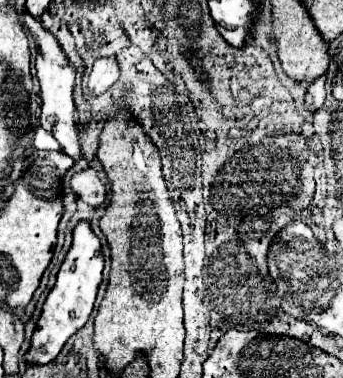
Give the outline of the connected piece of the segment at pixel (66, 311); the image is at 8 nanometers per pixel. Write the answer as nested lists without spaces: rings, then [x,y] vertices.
[[[81,221],[73,231],[73,245],[65,255],[65,261],[57,273],[57,283],[43,303],[43,313],[37,321],[37,331],[33,335],[33,349],[29,351],[33,359],[53,361],[63,349],[65,341],[87,323],[93,311],[97,289],[101,285],[101,271],[103,271],[103,255],[101,255],[99,237],[91,231],[87,221]]]

